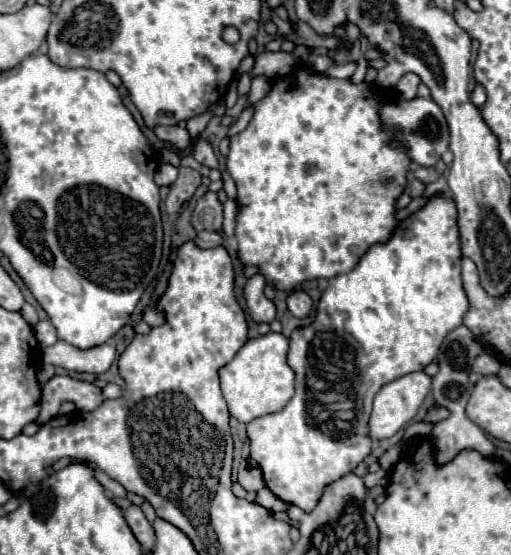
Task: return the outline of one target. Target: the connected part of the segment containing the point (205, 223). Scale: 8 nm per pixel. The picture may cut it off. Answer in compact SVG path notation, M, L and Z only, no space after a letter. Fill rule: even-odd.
M207 192L195 204L191 224L195 230L221 230L223 206L217 200L215 192Z

